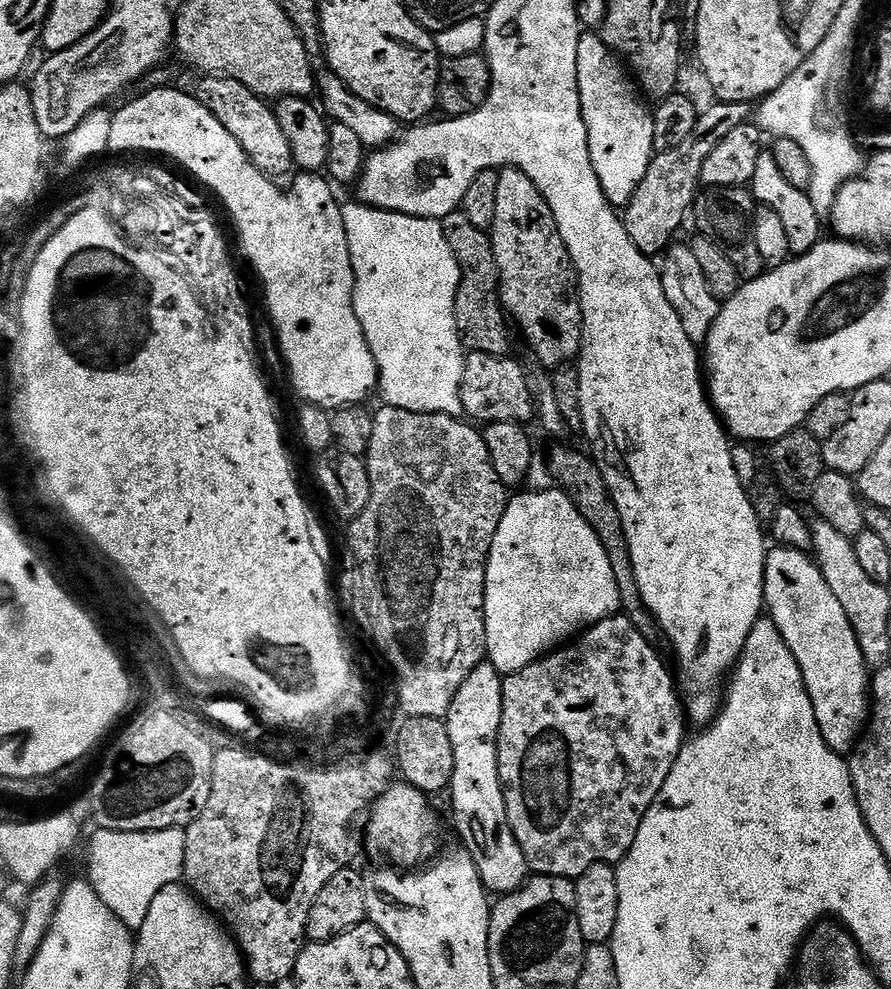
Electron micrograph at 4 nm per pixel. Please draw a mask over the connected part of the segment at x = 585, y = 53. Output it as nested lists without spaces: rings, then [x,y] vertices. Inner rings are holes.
[[[592,30],[585,31],[578,42],[578,90],[594,172],[598,174],[612,207],[623,210],[628,207],[642,178],[646,178],[646,170],[650,170],[656,152],[653,113],[643,104],[645,101],[629,69],[604,43],[603,35]]]

